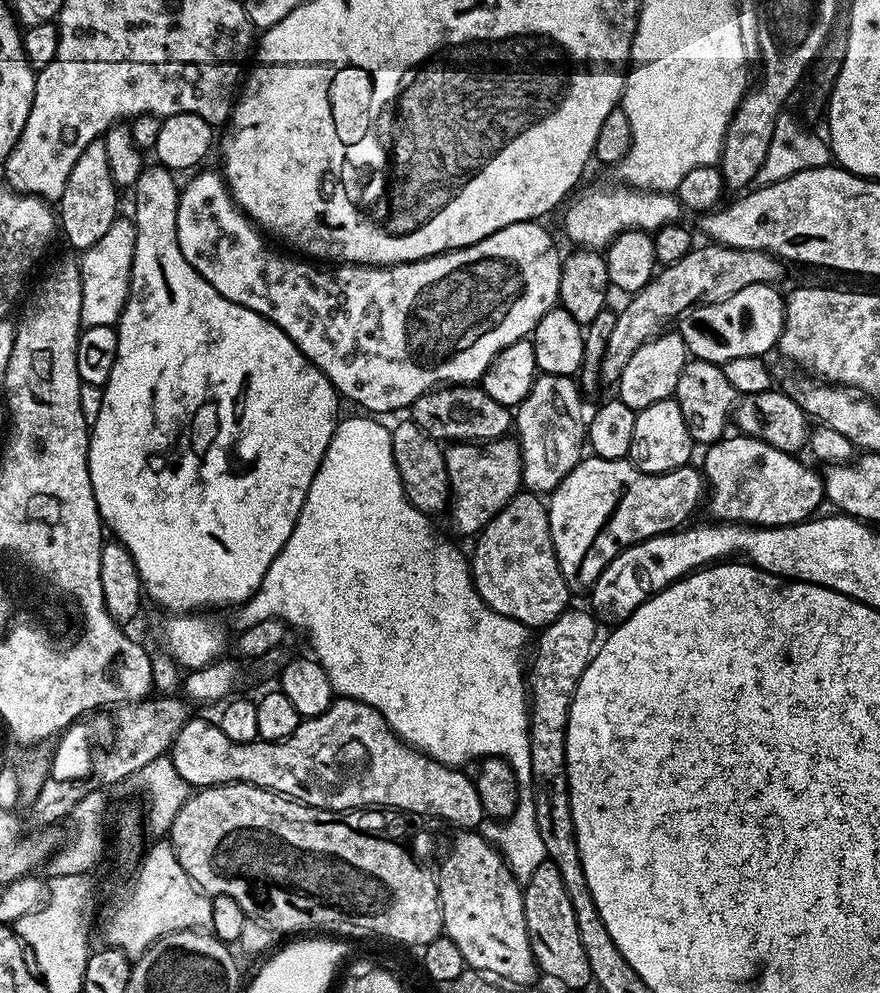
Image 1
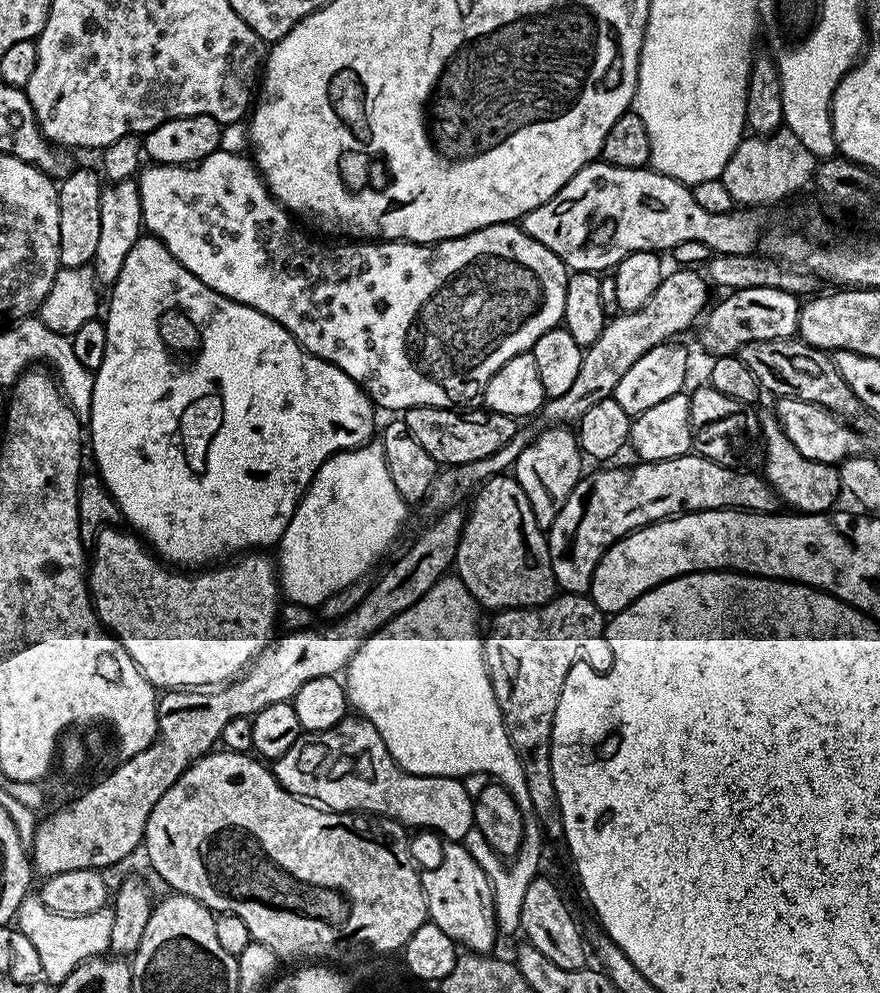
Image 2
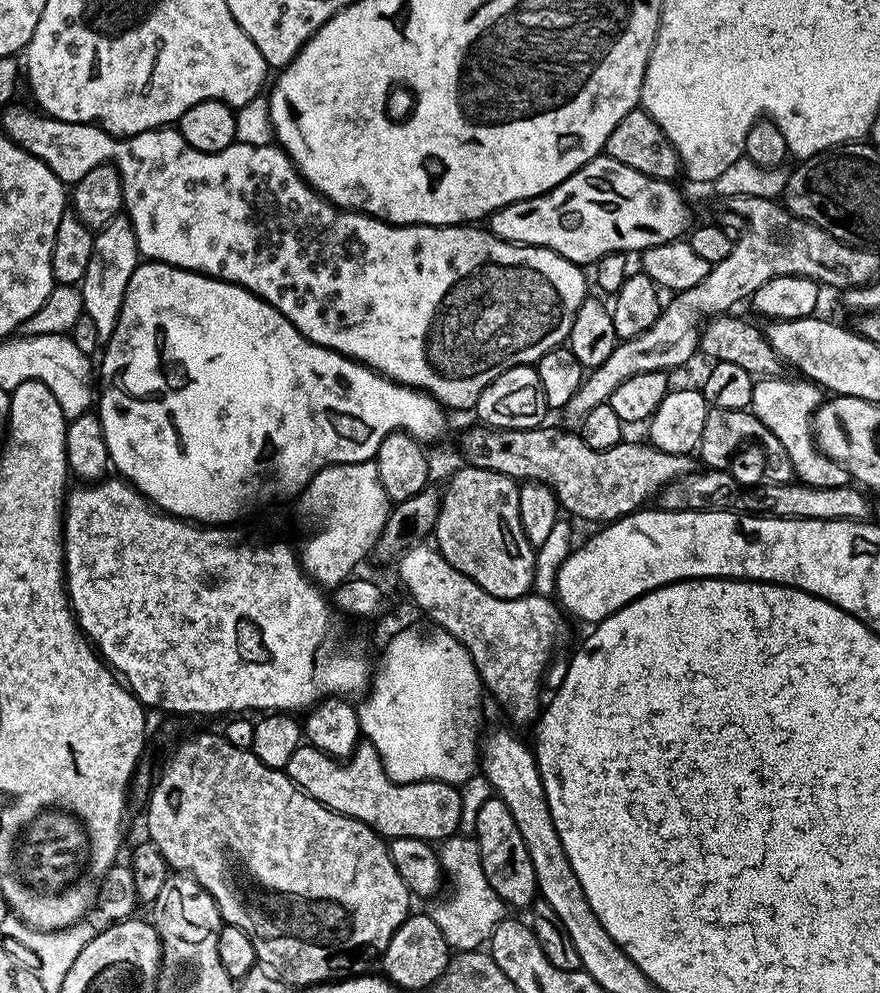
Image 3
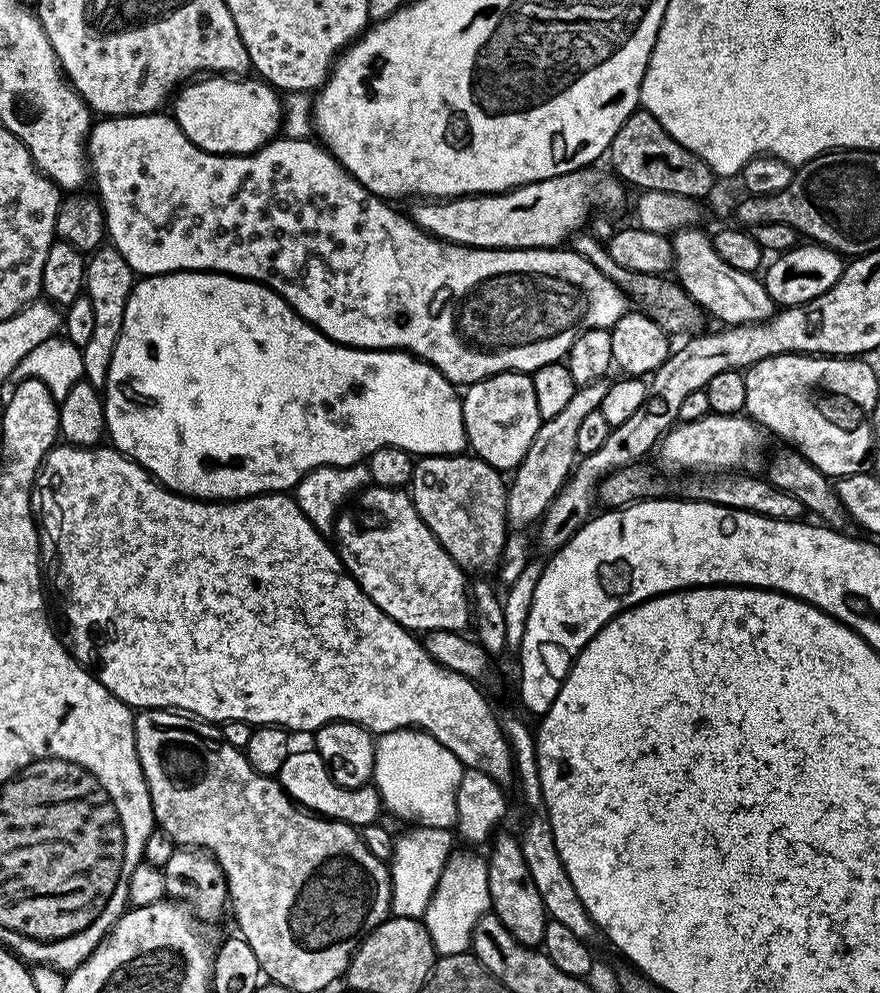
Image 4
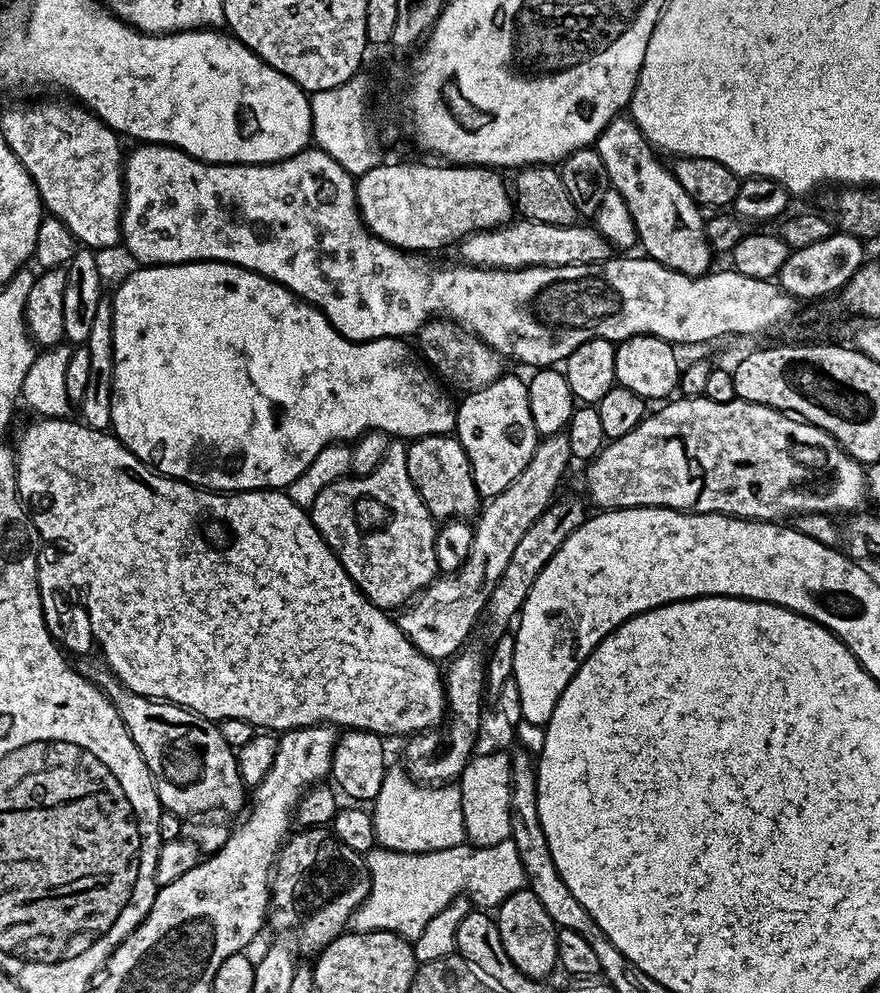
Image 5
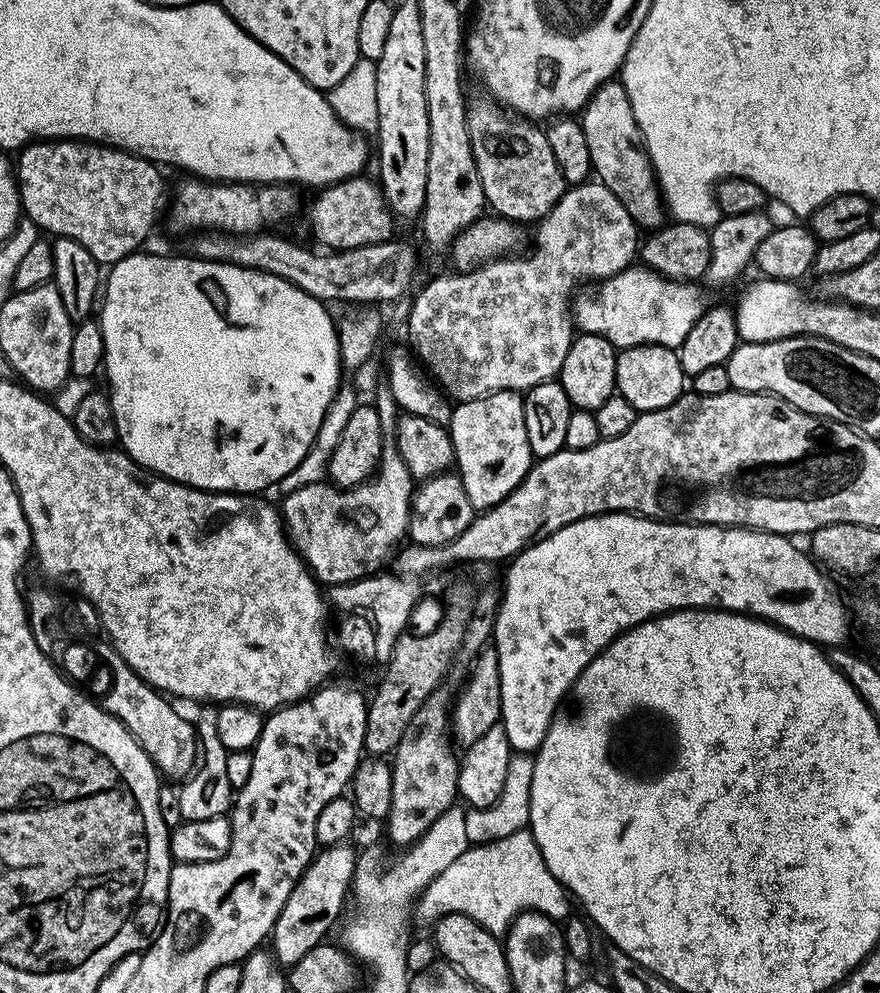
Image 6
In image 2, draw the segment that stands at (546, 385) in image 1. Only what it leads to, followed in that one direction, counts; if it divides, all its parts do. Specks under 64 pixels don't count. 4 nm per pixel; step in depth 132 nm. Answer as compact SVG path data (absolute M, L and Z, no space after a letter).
M559 426L538 434L537 440L518 455L514 467L518 486L526 490L526 498L530 498L530 510L534 510L538 526L545 530L552 527L554 518L558 518L558 510L566 506L566 498L570 498L574 486L582 479L580 441L577 433L570 429L568 426Z

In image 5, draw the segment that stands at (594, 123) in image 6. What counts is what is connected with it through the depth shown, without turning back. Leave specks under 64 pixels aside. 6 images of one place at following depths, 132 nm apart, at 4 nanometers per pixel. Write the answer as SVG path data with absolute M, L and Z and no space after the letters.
M624 114L617 116L606 130L602 130L594 147L606 165L611 191L622 194L622 200L634 218L639 247L644 247L643 255L687 276L705 275L713 267L714 259L704 232L705 213L694 197L682 190L678 178L656 158L657 153L640 132L636 121Z

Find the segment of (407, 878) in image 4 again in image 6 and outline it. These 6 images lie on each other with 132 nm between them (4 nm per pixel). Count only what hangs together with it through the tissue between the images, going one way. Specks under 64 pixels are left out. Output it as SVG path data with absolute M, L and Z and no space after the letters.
M525 830L510 834L510 838L495 840L489 844L478 844L470 846L442 874L433 878L423 892L418 897L418 903L415 905L414 912L424 920L435 922L446 912L457 912L466 914L474 918L486 930L493 932L497 938L503 937L507 933L512 919L519 912L541 912L551 918L551 920L560 922L569 915L568 909L569 897L566 895L566 889L563 884L558 883L554 874L546 866L542 854L538 850L538 842L532 836L531 831Z

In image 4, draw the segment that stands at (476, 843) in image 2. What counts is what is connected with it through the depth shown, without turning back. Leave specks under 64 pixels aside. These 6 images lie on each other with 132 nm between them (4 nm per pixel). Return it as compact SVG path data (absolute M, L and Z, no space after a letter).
M460 850L455 851L451 856L448 857L448 862L443 868L442 874L439 876L438 886L435 888L434 894L431 896L430 902L427 904L427 910L424 912L422 917L424 925L427 926L427 932L431 936L431 941L434 942L435 950L437 955L449 956L450 954L462 953L467 951L471 947L472 941L472 930L474 926L477 925L478 918L482 917L491 909L491 904L489 902L489 878L488 878L488 865L487 861L482 857L478 857L470 852L470 850L464 850L468 852L460 852Z

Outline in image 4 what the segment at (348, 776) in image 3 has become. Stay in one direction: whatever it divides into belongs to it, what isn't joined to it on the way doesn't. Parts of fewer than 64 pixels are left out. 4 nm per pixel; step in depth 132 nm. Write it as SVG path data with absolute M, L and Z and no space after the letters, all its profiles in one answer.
M315 750L289 751L286 762L282 762L282 770L278 779L285 794L291 800L317 816L327 816L329 820L340 820L357 830L363 830L367 824L377 823L381 819L380 793L375 787L343 788L338 786L338 782L334 782L334 778L328 772L328 767L324 765L322 758Z

